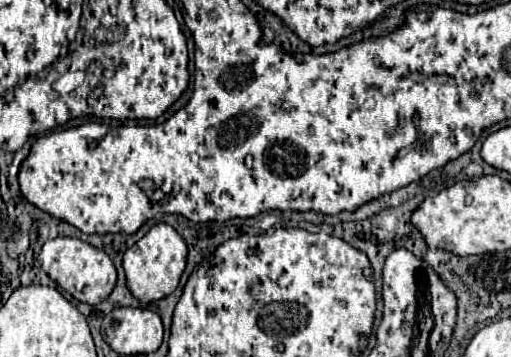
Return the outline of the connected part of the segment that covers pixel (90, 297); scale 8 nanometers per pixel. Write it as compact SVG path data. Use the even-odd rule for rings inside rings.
M56 237L56 239L46 241L38 255L38 261L40 261L44 273L52 281L56 281L74 299L88 303L88 305L98 305L100 301L104 301L116 285L116 269L114 269L114 263L110 261L110 257L104 251L100 251L80 239Z

